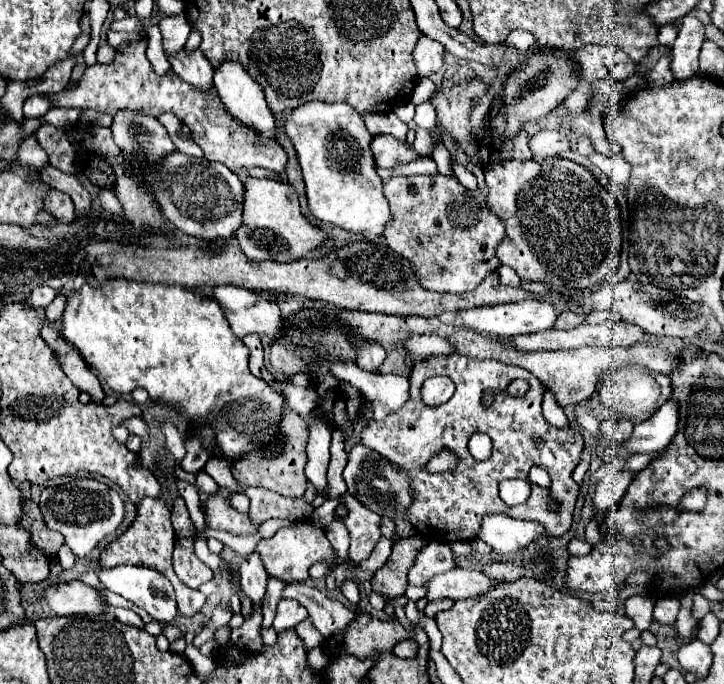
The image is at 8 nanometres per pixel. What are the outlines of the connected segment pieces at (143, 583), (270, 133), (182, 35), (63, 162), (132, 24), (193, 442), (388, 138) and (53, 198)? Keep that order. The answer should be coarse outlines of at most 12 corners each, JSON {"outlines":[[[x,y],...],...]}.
{"outlines":[[[150,567],[100,569],[106,589],[170,623],[172,583]],[[224,61],[214,87],[226,109],[262,137],[276,137],[264,89],[244,65]],[[184,13],[162,19],[164,51],[184,47],[190,35]],[[44,123],[36,141],[50,163],[66,173],[76,171],[76,153],[64,131]],[[136,17],[114,21],[114,31],[144,31],[144,23]],[[200,435],[186,439],[182,469],[198,473],[212,453],[200,445]],[[394,135],[370,143],[378,167],[396,167],[418,159],[416,151]],[[50,189],[44,209],[60,223],[72,221],[72,199]]]}

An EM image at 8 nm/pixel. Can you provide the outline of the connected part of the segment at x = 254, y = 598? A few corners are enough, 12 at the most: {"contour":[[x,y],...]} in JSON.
{"contour":[[256,551],[240,565],[242,591],[262,603],[268,573]]}

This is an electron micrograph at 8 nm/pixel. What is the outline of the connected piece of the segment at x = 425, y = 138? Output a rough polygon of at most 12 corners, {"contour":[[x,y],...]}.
{"contour":[[416,133],[412,147],[420,155],[432,155],[430,133]]}

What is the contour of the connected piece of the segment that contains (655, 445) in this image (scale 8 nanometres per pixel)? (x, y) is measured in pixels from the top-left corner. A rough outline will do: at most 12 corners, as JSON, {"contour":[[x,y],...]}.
{"contour":[[670,397],[636,423],[626,449],[662,451],[676,435],[678,405]]}

